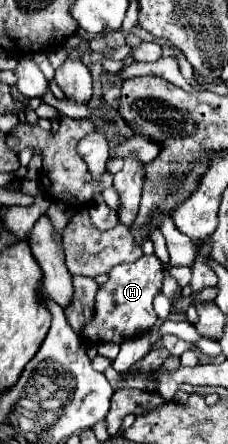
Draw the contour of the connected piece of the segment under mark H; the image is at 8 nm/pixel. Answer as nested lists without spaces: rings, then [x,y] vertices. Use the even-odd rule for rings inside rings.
[[[143,255],[133,263],[115,265],[107,273],[107,277],[109,279],[99,287],[95,295],[93,317],[81,331],[81,337],[89,343],[123,343],[139,333],[149,331],[157,323],[157,315],[153,311],[153,297],[161,293],[163,267],[155,255]]]

